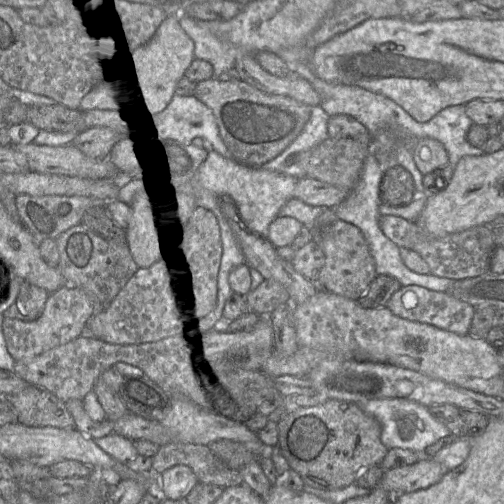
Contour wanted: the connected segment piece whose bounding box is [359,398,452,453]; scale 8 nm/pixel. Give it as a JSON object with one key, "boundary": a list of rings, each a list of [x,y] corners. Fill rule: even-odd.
{"boundary":[[[405,398],[371,399],[359,404],[381,426],[381,441],[388,448],[410,449],[424,453],[425,449],[448,435],[452,435],[444,422],[434,417],[429,408]]]}

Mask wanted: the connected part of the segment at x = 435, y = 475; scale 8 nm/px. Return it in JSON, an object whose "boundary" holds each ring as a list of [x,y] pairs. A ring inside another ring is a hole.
{"boundary":[[[422,456],[411,465],[384,471],[378,485],[392,495],[425,489],[437,483],[445,474],[445,467],[432,457]]]}

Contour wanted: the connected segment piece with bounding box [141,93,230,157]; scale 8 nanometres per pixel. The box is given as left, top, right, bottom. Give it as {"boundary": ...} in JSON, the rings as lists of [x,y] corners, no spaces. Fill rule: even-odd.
{"boundary":[[[175,93],[169,104],[160,112],[153,115],[153,122],[141,135],[145,144],[157,143],[162,140],[178,140],[183,144],[192,144],[196,137],[203,139],[203,147],[215,150],[223,156],[230,157],[230,153],[219,135],[218,126],[210,108],[198,100],[194,95],[179,95]]]}

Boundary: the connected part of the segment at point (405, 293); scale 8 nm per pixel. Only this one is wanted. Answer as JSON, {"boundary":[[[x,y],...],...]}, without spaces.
{"boundary":[[[418,285],[402,286],[389,299],[386,307],[395,315],[411,321],[431,324],[459,335],[468,334],[476,308],[446,292],[433,291]]]}

